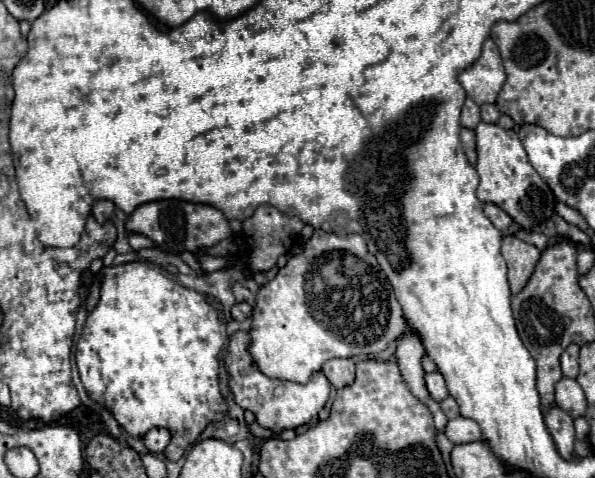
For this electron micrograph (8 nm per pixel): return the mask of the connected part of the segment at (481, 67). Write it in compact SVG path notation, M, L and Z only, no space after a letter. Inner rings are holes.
M486 38L482 46L482 56L470 68L466 68L458 76L458 80L466 94L476 100L476 104L496 102L498 92L504 86L506 72L500 60L500 52L492 38Z

